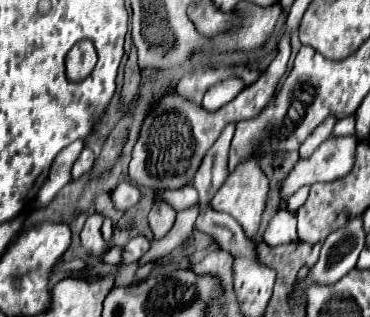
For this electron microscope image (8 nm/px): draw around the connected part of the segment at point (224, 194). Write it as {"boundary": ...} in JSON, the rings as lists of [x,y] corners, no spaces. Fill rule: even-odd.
{"boundary":[[[256,155],[246,157],[244,161],[238,163],[236,171],[228,175],[228,179],[224,181],[224,185],[218,189],[218,193],[212,199],[212,207],[216,207],[216,211],[224,211],[228,215],[232,215],[246,231],[246,235],[256,235],[264,209],[266,209],[266,199],[268,199],[268,191],[270,191],[270,181],[266,177],[266,173],[260,167],[260,159]]]}

